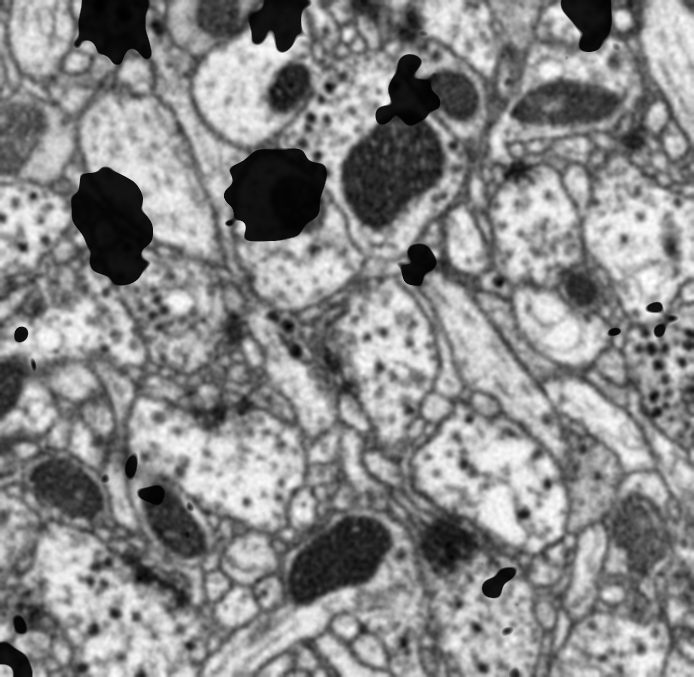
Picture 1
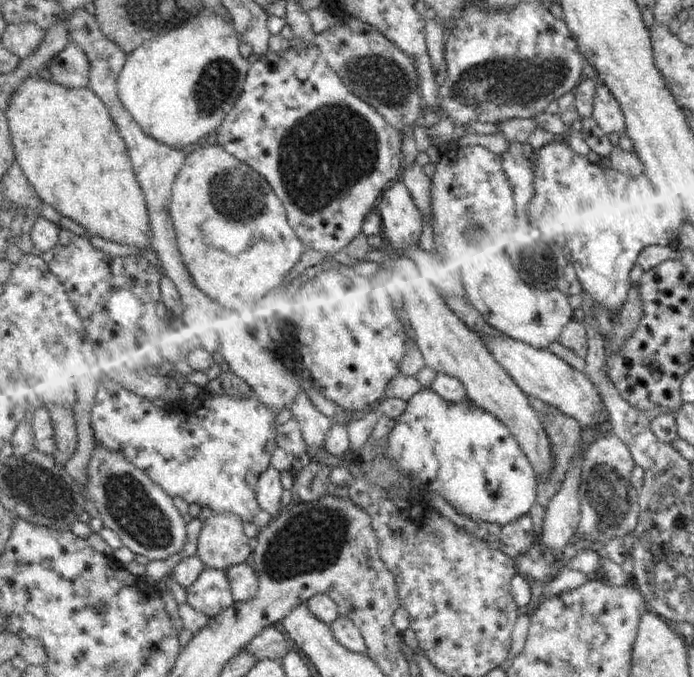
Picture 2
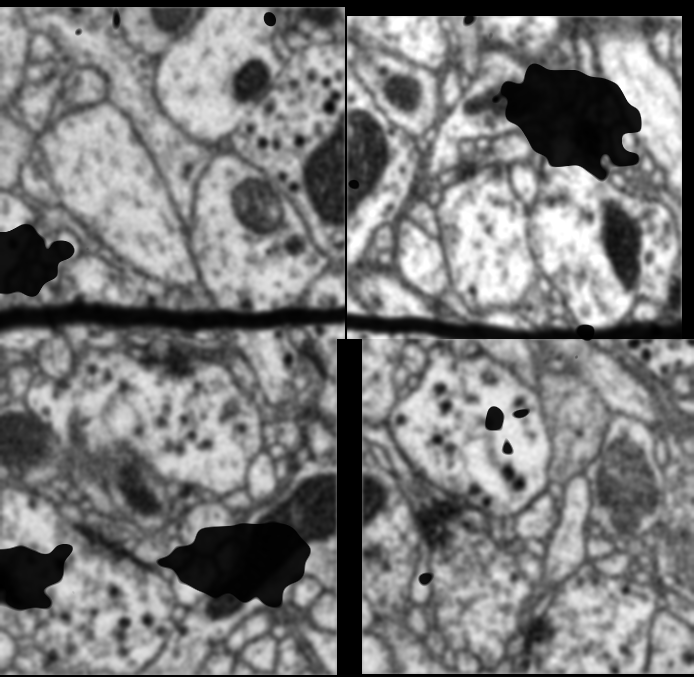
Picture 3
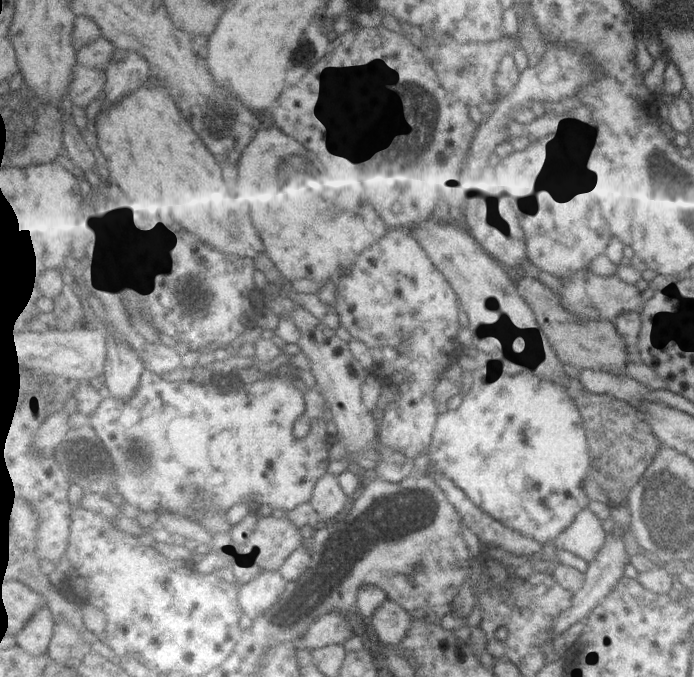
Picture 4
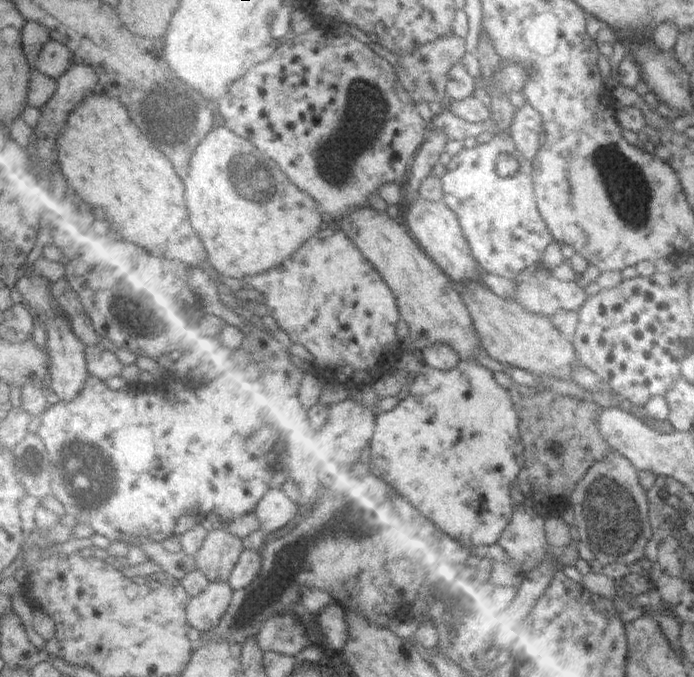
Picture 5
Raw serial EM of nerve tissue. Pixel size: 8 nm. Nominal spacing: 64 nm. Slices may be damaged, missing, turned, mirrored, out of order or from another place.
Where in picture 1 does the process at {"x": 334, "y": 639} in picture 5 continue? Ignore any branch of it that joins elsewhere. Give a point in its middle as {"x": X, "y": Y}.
{"x": 371, "y": 650}

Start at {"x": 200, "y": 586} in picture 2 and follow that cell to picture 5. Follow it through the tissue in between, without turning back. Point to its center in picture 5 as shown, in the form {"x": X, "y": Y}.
{"x": 206, "y": 611}

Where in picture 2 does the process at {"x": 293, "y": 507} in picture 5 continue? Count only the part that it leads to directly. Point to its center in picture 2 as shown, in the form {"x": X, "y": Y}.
{"x": 270, "y": 495}

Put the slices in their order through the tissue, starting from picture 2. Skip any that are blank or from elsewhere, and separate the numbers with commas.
2, 1, 3, 4, 5

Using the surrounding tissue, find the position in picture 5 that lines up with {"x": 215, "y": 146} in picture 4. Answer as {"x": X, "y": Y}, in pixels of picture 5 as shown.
{"x": 167, "y": 146}

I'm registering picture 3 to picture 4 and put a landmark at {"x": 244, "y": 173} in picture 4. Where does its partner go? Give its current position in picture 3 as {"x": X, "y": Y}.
{"x": 199, "y": 199}

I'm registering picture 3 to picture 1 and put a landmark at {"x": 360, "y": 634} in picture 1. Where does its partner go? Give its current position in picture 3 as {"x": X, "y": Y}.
{"x": 323, "y": 597}

